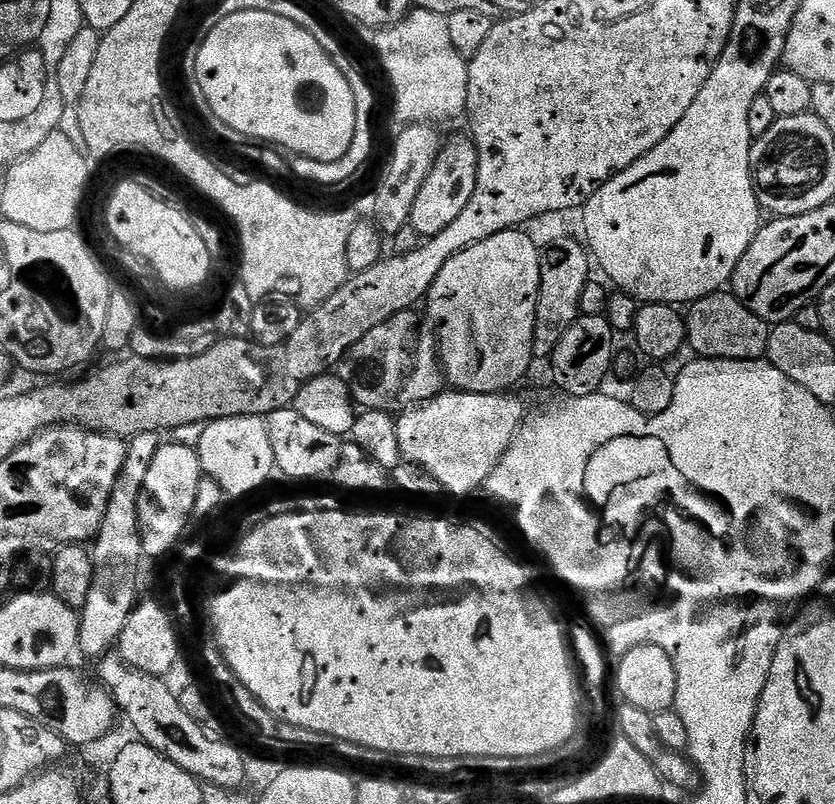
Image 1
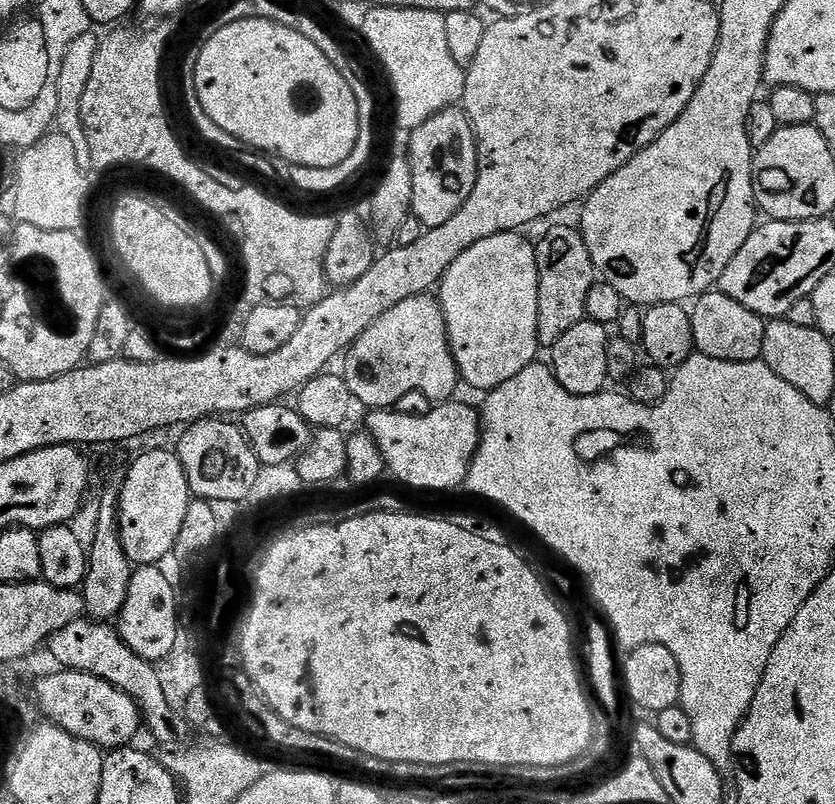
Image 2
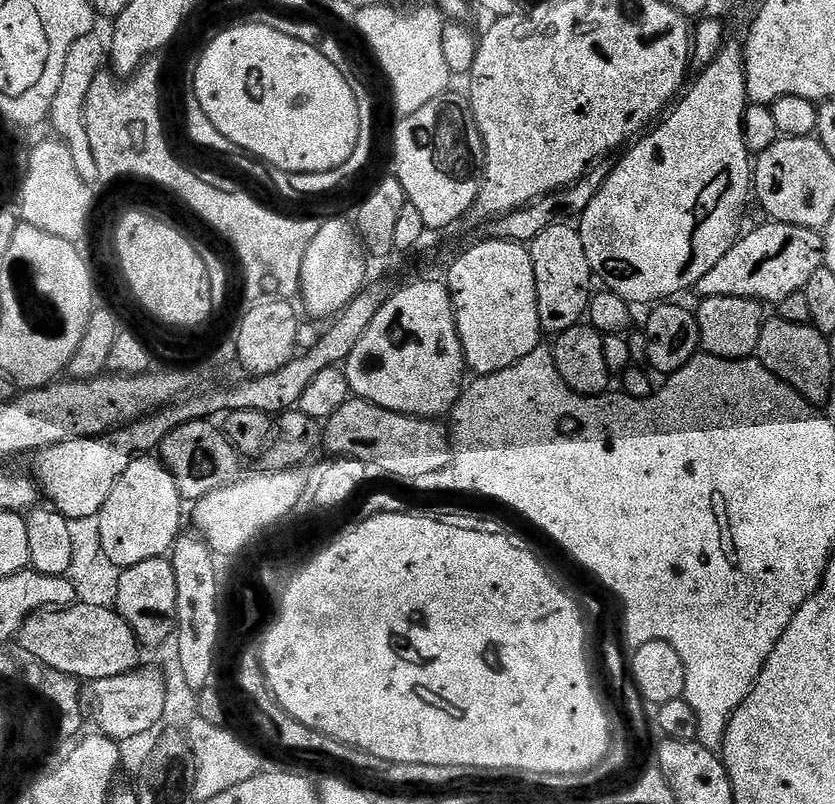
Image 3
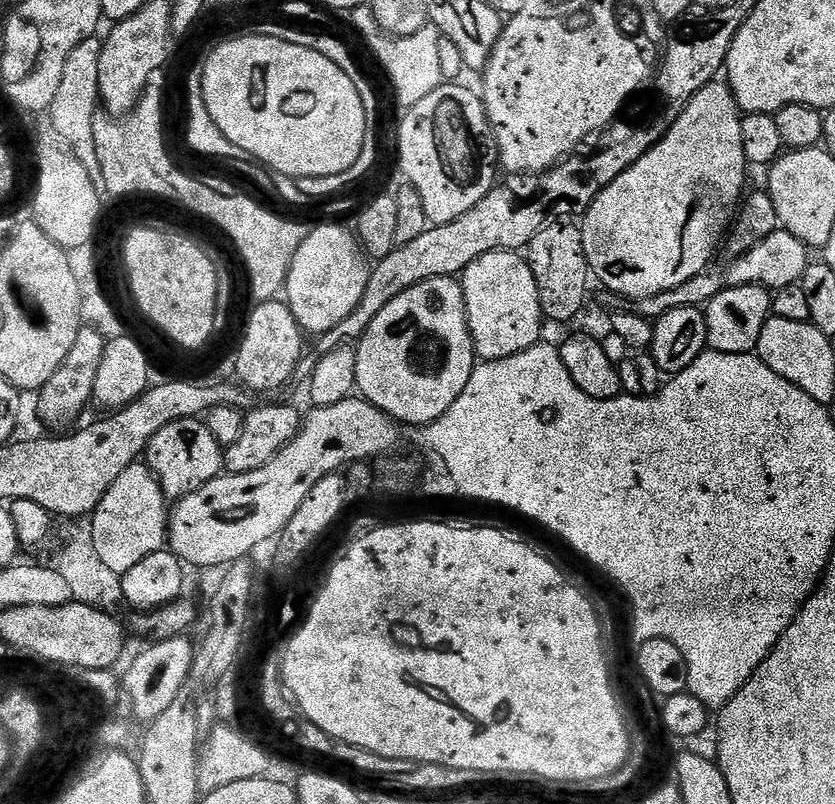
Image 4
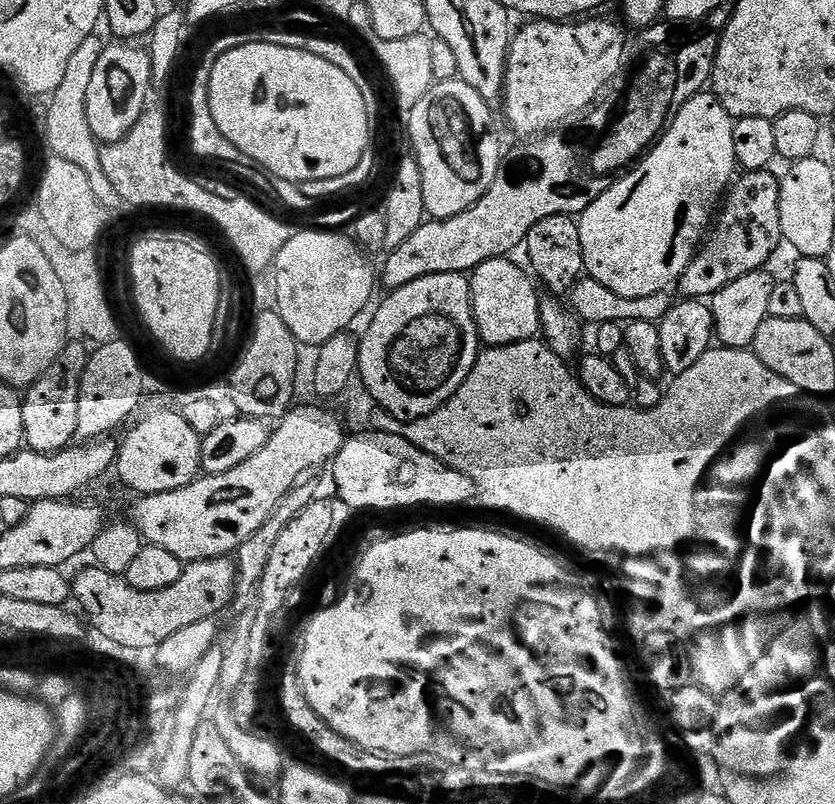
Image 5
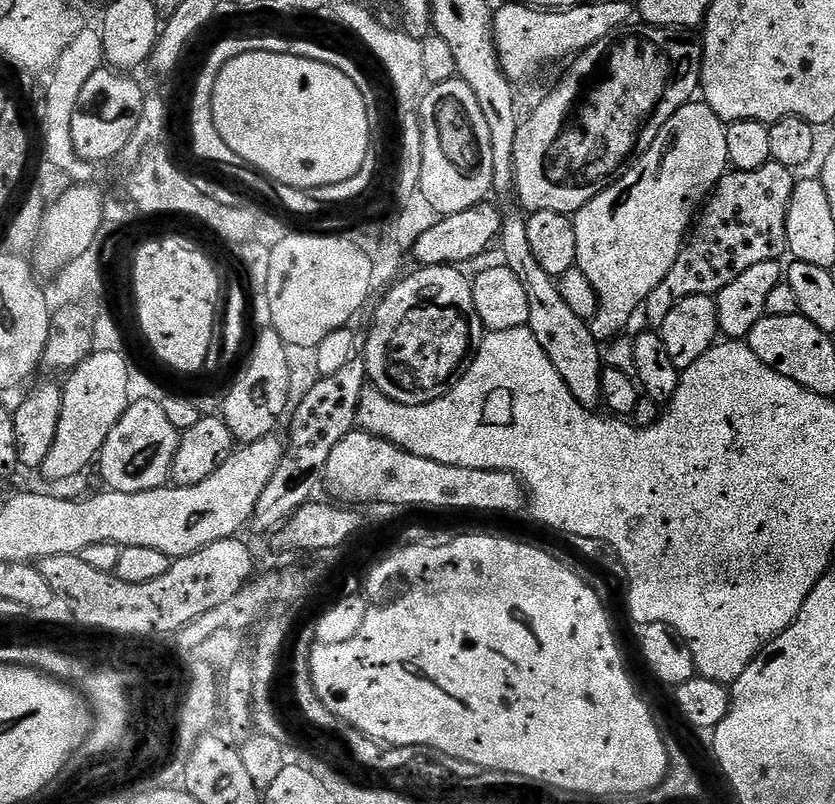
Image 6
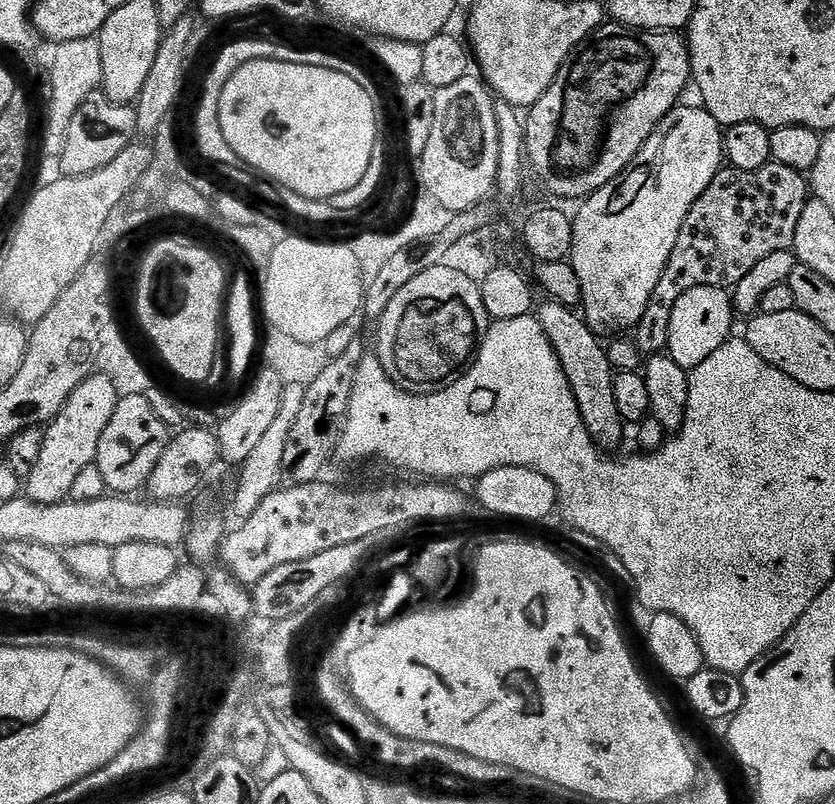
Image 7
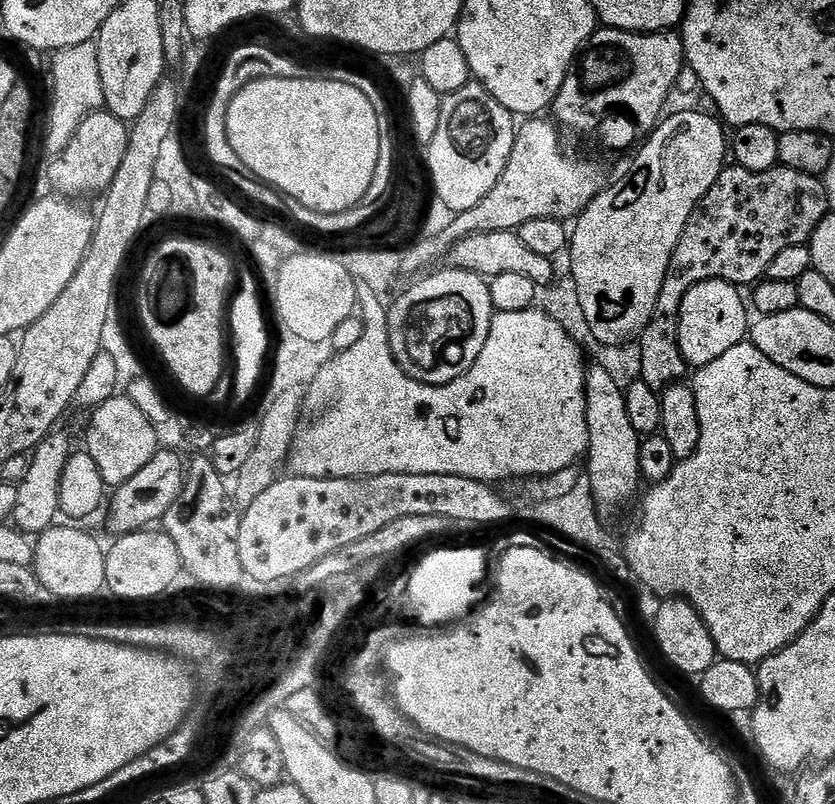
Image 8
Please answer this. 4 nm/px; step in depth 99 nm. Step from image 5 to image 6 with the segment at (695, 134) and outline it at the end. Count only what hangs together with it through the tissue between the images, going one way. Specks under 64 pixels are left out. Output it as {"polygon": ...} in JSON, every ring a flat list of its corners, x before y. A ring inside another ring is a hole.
{"polygon":[[693,102,682,106,682,110,678,110,674,114,674,118,670,118,670,122,666,122,666,126,662,126,658,138,654,138,654,146,650,146,648,153,640,157,635,164,631,165,625,171,623,178,615,180,610,187,602,190,602,194,598,194,593,200,586,202,586,206,582,206,582,210,575,212,572,225,574,226,574,238,578,238,576,267,582,270,582,274,586,274,586,278,590,278,590,286,594,286,594,290,600,299,600,309,594,321,597,329,613,328,613,333,623,333,627,329,624,327,631,322,632,315,638,312,638,309,647,300,648,295,660,285,662,278,666,278,666,274,670,274,670,266,674,266,674,262,678,258,681,248,684,246,684,241,694,221,697,219,702,205,707,201,717,182,724,177,725,172,729,171,730,165,728,162,728,151,726,150,727,133,728,130,725,121,720,120,718,114,714,114,714,110,710,110,708,104]]}

